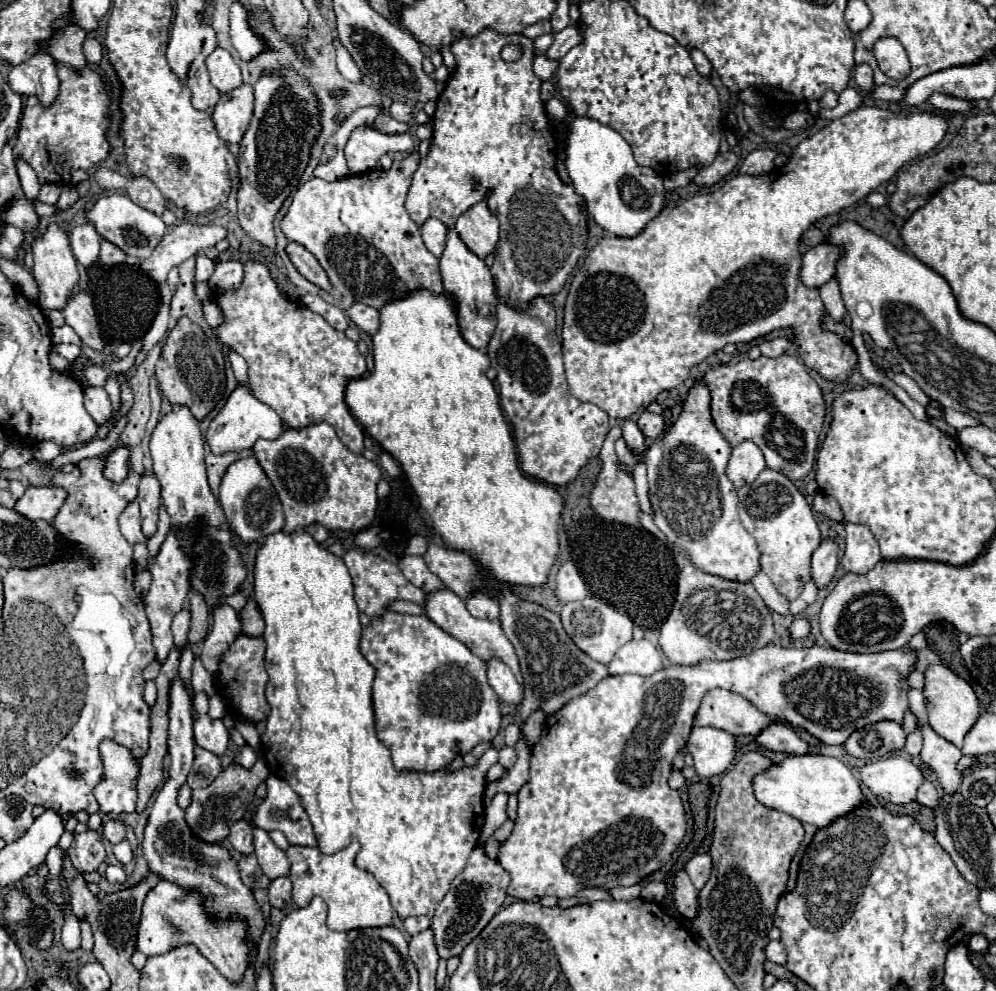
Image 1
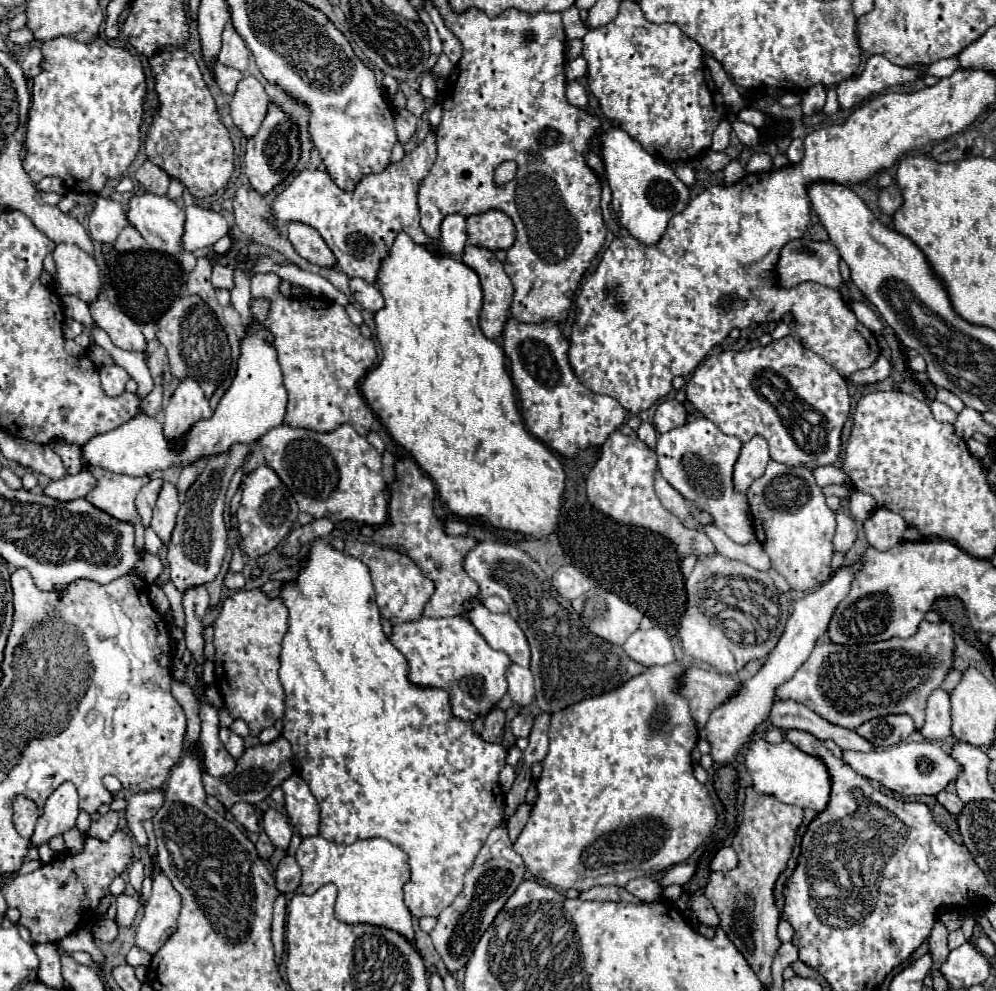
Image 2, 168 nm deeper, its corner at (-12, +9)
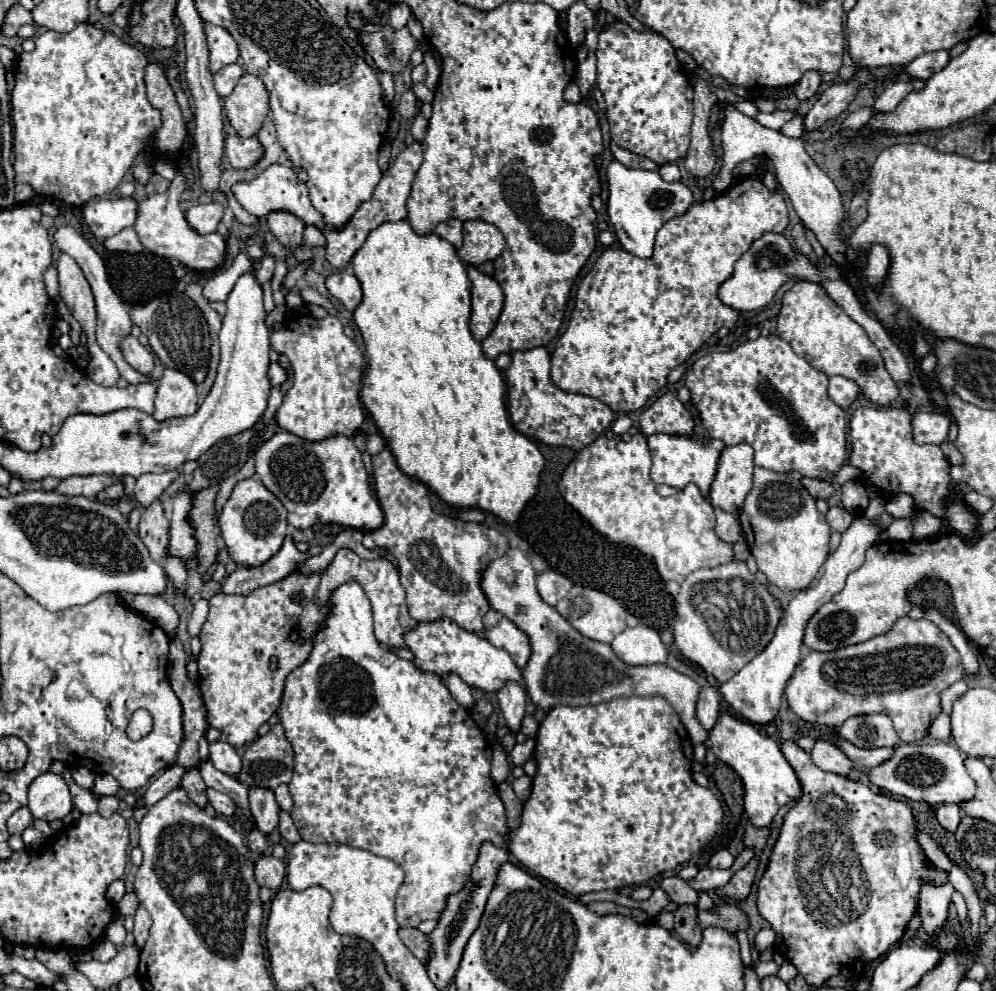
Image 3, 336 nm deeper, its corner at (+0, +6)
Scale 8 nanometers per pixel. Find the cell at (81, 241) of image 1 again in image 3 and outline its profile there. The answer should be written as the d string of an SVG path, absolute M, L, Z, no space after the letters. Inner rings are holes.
M96 198L82 206L82 214L92 234L106 240L122 228L134 226L136 202L130 198Z

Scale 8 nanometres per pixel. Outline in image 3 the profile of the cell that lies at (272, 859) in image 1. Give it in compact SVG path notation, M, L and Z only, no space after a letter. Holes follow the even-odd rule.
M264 788L250 790L250 812L254 816L256 828L264 836L270 836L278 828L278 810L280 808L274 800L272 790L264 790Z

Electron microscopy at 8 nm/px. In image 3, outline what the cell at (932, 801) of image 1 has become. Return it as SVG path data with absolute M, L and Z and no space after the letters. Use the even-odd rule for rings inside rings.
M940 804L936 806L936 818L946 830L954 832L960 822L960 808L956 804Z

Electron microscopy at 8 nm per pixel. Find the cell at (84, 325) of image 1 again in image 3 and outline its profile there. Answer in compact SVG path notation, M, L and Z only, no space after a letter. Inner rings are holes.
M128 336L120 342L120 352L124 360L140 374L150 374L154 368L154 358L148 348L144 348L134 336Z

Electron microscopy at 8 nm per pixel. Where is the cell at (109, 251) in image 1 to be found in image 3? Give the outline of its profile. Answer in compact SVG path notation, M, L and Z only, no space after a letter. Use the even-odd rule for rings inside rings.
M124 228L122 232L118 232L116 236L110 236L104 240L104 246L106 250L110 252L130 252L130 254L136 254L136 252L142 252L142 244L134 232L134 228Z

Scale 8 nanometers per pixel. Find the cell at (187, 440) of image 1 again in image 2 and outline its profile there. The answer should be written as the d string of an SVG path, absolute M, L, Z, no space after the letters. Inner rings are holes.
M186 377L180 381L164 409L164 435L166 439L180 441L192 423L206 417L212 417L208 399L196 381Z

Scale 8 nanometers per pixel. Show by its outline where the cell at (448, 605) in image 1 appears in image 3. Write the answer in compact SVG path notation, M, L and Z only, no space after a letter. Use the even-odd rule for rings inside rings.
M502 618L494 628L486 628L482 632L482 636L498 646L498 648L504 648L512 660L516 662L518 668L524 668L526 662L528 662L528 656L530 656L530 644L528 644L528 638L524 632L520 632L508 618Z

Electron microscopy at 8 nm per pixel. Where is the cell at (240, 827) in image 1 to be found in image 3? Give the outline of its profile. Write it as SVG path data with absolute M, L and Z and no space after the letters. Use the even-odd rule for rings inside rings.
M208 788L208 802L214 806L214 810L216 810L218 814L222 814L222 816L234 816L236 804L234 804L232 798L228 798L226 794Z

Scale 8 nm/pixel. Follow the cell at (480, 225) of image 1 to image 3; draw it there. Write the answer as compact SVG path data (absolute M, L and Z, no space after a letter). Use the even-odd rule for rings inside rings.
M466 220L464 222L464 244L458 250L458 256L464 264L480 266L486 260L494 260L502 254L506 242L496 226L484 220Z

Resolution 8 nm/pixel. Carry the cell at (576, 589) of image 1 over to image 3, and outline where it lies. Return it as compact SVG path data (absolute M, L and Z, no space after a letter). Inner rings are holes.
M548 570L548 572L542 572L542 574L538 576L536 588L538 588L538 594L542 596L542 600L544 600L546 604L556 606L556 602L570 592L572 582L570 582L568 578L564 578L562 574L558 574L558 572L554 572L554 570Z

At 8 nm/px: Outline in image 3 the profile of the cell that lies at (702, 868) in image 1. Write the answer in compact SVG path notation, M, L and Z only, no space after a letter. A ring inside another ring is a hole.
M718 850L710 862L708 862L708 868L718 868L718 870L726 870L734 864L734 856L728 852L728 850Z

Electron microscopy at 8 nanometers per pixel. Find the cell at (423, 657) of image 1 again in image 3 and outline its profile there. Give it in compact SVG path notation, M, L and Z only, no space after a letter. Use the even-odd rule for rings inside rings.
M440 618L434 622L420 622L412 630L404 632L404 644L414 654L414 660L412 660L414 666L422 672L432 672L440 678L448 674L456 674L470 688L478 688L484 692L498 692L506 680L516 680L518 684L522 684L520 668L512 662L508 652L492 646L480 634L468 632L456 626L448 618Z

